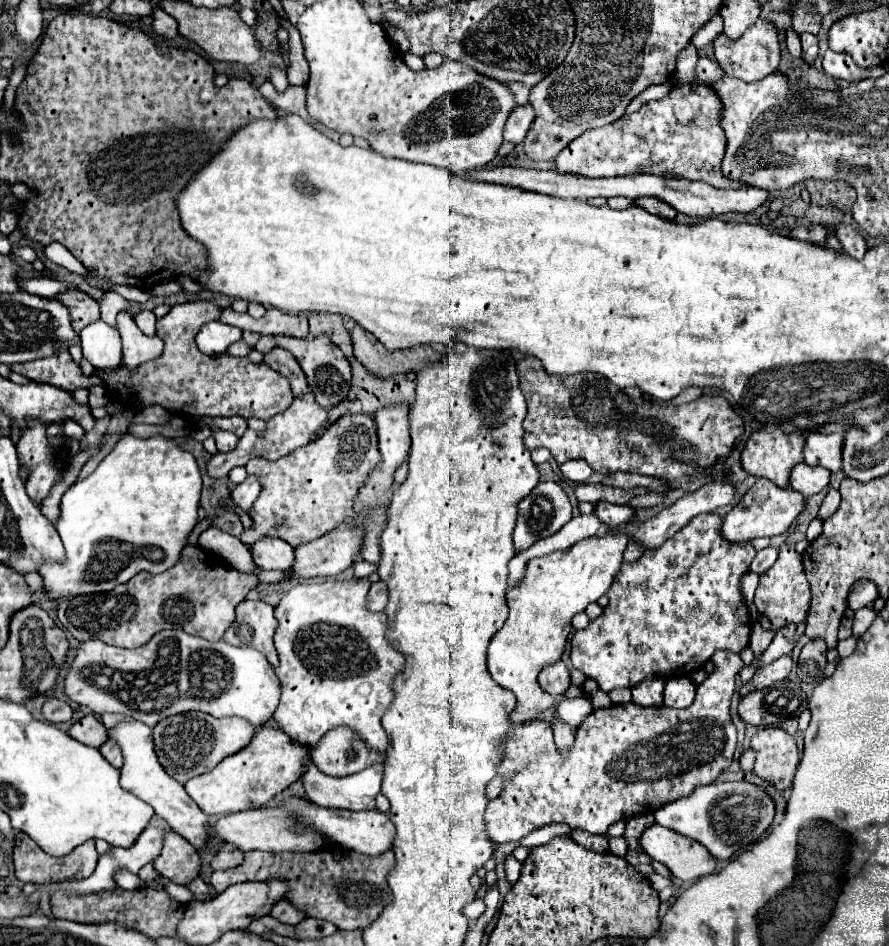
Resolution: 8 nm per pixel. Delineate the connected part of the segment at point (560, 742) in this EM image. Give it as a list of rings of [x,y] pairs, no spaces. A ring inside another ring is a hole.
[[[552,716],[550,722],[552,722],[552,728],[554,728],[554,744],[556,744],[558,752],[562,756],[566,756],[570,752],[570,744],[574,744],[574,732],[576,732],[576,728],[560,722],[556,716]]]

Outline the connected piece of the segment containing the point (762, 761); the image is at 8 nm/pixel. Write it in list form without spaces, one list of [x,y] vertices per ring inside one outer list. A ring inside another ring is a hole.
[[[778,726],[758,728],[750,740],[750,748],[756,752],[752,772],[776,790],[786,792],[792,786],[792,778],[800,762],[796,736],[790,736]]]

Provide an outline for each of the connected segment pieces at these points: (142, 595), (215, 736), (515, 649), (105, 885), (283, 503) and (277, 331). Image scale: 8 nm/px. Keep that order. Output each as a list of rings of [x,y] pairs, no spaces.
[[[186,546],[182,550],[178,564],[162,574],[154,576],[148,572],[142,572],[134,576],[130,582],[116,586],[112,592],[62,600],[58,604],[58,622],[62,624],[64,630],[68,630],[80,642],[98,638],[98,640],[104,640],[106,644],[120,646],[120,648],[140,648],[150,640],[150,636],[166,628],[178,628],[186,634],[218,642],[234,622],[234,608],[256,586],[258,586],[258,576],[254,572],[240,572],[240,570],[228,568],[220,556],[208,550],[202,550],[200,546]]]
[[[186,712],[186,714],[176,714],[176,716],[168,716],[164,720],[160,720],[154,730],[154,750],[158,756],[158,762],[162,764],[162,768],[180,784],[184,784],[186,780],[202,774],[202,772],[210,772],[222,758],[242,750],[254,736],[254,726],[250,726],[246,720],[242,718],[214,718],[208,716],[204,712]]]
[[[608,528],[606,534],[590,536],[566,550],[528,560],[522,580],[514,588],[508,588],[506,606],[510,606],[510,614],[488,646],[488,670],[500,686],[516,694],[518,704],[512,714],[516,724],[536,720],[544,710],[554,706],[556,698],[542,692],[536,678],[544,666],[560,662],[572,630],[572,616],[584,612],[590,602],[596,602],[610,590],[620,572],[628,542],[628,534]]]
[[[156,818],[154,822],[150,822],[150,826],[142,832],[142,836],[136,840],[136,844],[132,848],[112,848],[110,854],[106,856],[100,856],[98,860],[98,866],[96,866],[96,872],[90,876],[90,878],[84,878],[84,880],[78,880],[78,882],[62,882],[62,884],[50,884],[46,886],[46,890],[52,894],[56,888],[66,888],[66,890],[72,890],[72,892],[78,892],[78,894],[90,894],[90,892],[100,892],[100,890],[108,890],[108,888],[114,888],[114,872],[118,868],[126,868],[130,872],[138,872],[142,866],[146,866],[148,862],[152,862],[154,858],[158,858],[158,852],[162,850],[162,844],[164,844],[164,834],[170,832],[170,824],[166,824],[162,818]]]
[[[366,414],[342,416],[324,436],[306,444],[306,448],[296,448],[294,454],[276,462],[252,458],[246,464],[246,470],[248,474],[258,476],[262,492],[248,512],[252,518],[252,528],[244,528],[240,540],[252,546],[254,542],[270,536],[298,548],[324,536],[342,524],[350,512],[354,512],[358,488],[362,488],[362,480],[378,468],[380,460],[376,424]]]
[[[224,308],[220,322],[236,326],[240,330],[252,330],[258,334],[272,334],[272,336],[306,338],[310,334],[308,318],[304,314],[286,314],[276,308],[270,308],[266,316],[260,319],[252,318],[248,314],[238,314],[232,308]]]

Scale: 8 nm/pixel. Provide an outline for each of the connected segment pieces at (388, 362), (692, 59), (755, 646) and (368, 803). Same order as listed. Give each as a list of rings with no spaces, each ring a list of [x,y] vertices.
[[[356,326],[352,332],[354,356],[362,362],[366,370],[370,370],[378,378],[392,378],[402,372],[420,370],[424,364],[440,362],[442,354],[432,346],[416,346],[412,350],[388,352],[382,344],[364,328]]]
[[[688,44],[688,46],[680,52],[680,56],[678,56],[676,74],[674,74],[674,76],[676,76],[680,82],[684,82],[684,80],[694,80],[694,78],[696,78],[696,72],[694,72],[696,62],[698,62],[698,52],[696,52],[696,48],[694,48],[692,44]]]
[[[754,624],[754,626],[752,626],[752,634],[750,634],[752,652],[754,652],[754,654],[764,652],[764,648],[768,648],[768,644],[772,642],[772,638],[774,638],[774,632],[764,630],[760,624]]]
[[[308,762],[308,772],[302,776],[302,784],[306,788],[306,796],[310,798],[310,802],[322,806],[322,808],[340,808],[340,810],[376,810],[376,794],[380,792],[380,784],[382,784],[382,774],[384,774],[384,766],[376,764],[370,766],[358,774],[350,774],[344,778],[330,778],[326,774],[322,774],[314,762]]]

